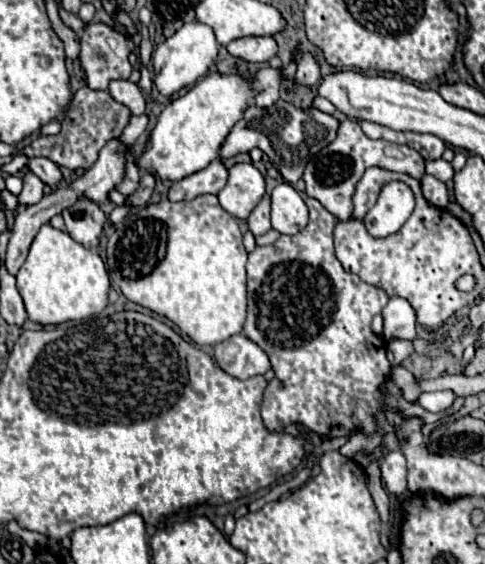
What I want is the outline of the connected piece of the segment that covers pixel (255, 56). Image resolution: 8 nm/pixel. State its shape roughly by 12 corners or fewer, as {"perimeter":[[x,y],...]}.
{"perimeter":[[271,36],[229,42],[227,52],[245,62],[263,64],[277,54]]}

